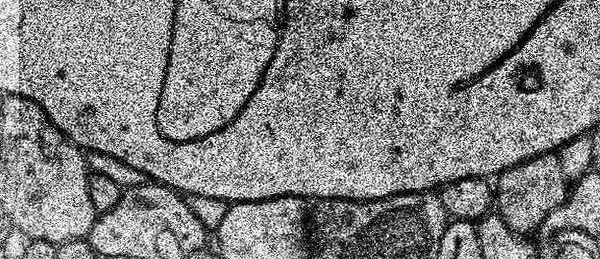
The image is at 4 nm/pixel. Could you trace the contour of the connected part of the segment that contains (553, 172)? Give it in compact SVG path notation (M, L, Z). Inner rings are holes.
M558 153L542 154L533 160L525 160L494 179L494 209L513 228L513 232L531 236L540 229L543 221L555 208L567 199L569 183L561 168Z

